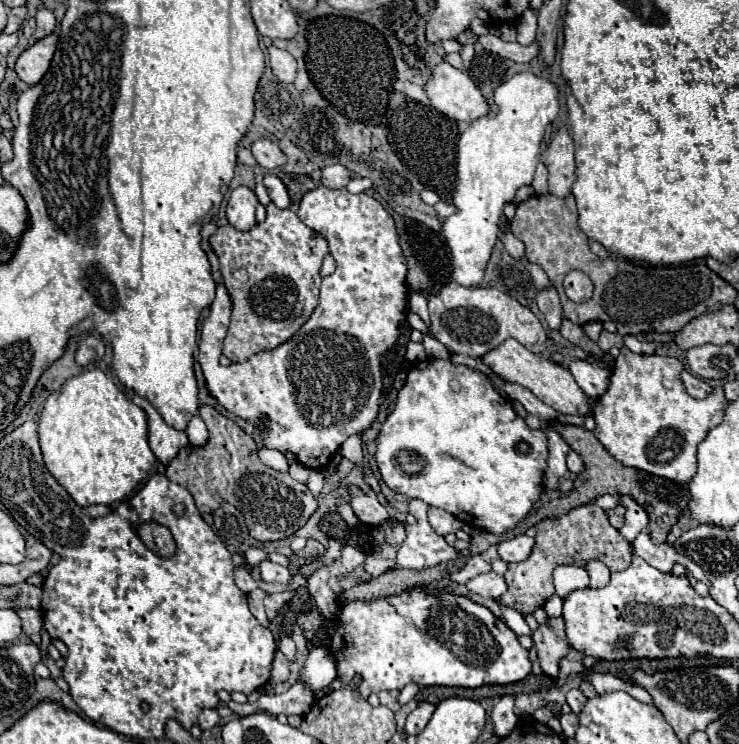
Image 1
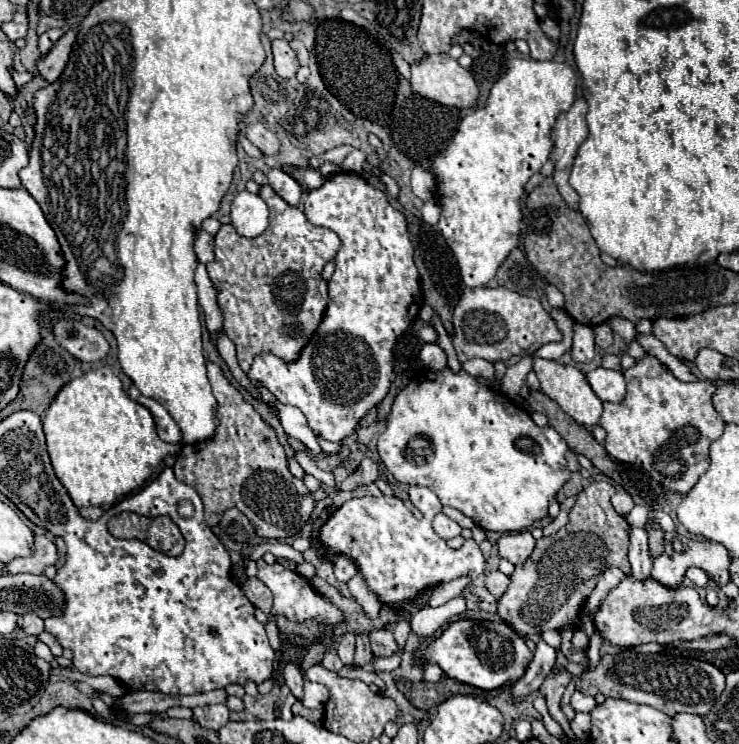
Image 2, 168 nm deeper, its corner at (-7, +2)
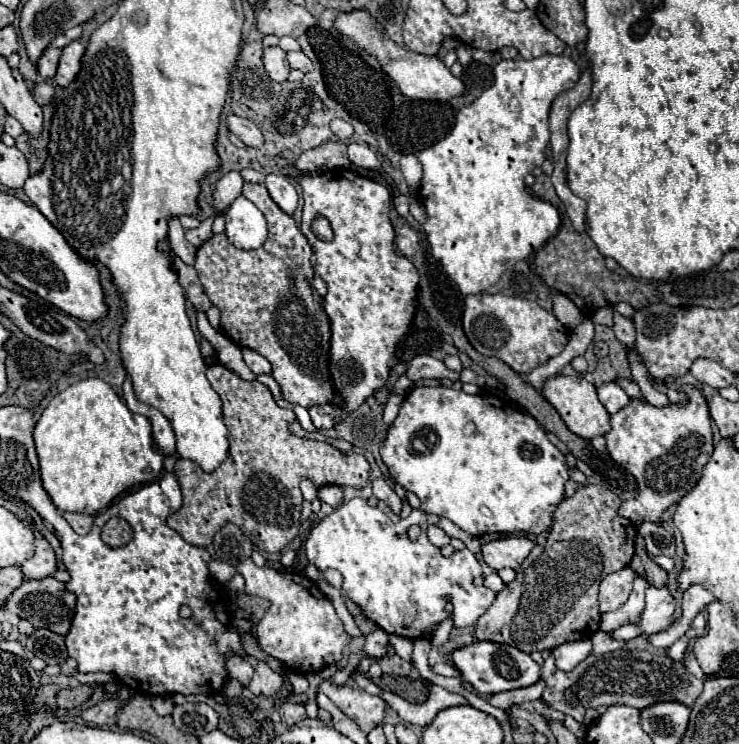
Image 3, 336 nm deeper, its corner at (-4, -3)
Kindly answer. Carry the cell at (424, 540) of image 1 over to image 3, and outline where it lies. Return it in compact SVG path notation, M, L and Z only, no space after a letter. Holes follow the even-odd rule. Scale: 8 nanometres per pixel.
M355 497L351 501L345 501L339 505L331 515L327 515L321 523L317 523L311 531L311 535L305 541L305 553L311 565L315 565L319 571L325 571L329 567L337 569L343 575L341 593L343 597L351 599L363 609L363 615L381 627L389 635L401 635L407 639L423 639L435 633L435 629L449 617L453 619L453 627L465 629L477 623L477 619L491 607L493 591L491 589L477 589L473 581L483 575L481 563L477 557L469 551L455 551L451 557L443 557L441 551L427 539L427 515L417 509L411 511L409 517L393 521L387 513L383 513L379 507L371 507L365 499ZM419 525L421 535L417 541L411 541L405 537L407 527ZM445 595L451 597L453 613L445 611Z

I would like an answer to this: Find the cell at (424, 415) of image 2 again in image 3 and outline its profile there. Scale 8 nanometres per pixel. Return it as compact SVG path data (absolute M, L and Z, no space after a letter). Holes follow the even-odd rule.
M415 387L413 393L409 393L399 409L399 415L393 423L393 427L389 429L383 445L381 445L381 459L383 463L389 467L389 473L393 477L395 483L399 483L405 491L411 491L419 497L421 501L421 509L427 515L437 515L437 517L447 517L449 521L453 521L459 529L479 537L485 533L545 533L551 529L553 525L553 511L555 507L561 503L563 495L565 495L565 481L569 479L569 467L565 461L565 455L549 441L547 433L543 431L543 427L529 415L529 413L521 413L517 409L513 409L511 405L503 403L501 399L493 397L493 395L467 395L463 391L455 391L449 387Z

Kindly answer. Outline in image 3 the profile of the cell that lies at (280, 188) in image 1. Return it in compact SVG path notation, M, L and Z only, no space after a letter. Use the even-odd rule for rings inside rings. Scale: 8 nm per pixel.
M267 175L265 187L269 189L269 195L279 205L279 209L285 211L287 215L293 215L293 211L297 209L297 191L295 191L295 187L281 175Z

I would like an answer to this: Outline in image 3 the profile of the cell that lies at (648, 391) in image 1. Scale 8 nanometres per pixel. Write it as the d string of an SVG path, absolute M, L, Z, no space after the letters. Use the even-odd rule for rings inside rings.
M685 385L681 391L689 395L687 405L657 409L647 401L631 399L627 407L611 415L611 431L605 435L609 455L635 477L639 491L635 501L622 502L618 513L633 523L659 523L661 513L679 503L679 499L697 485L701 471L713 453L711 417L703 393L689 385Z

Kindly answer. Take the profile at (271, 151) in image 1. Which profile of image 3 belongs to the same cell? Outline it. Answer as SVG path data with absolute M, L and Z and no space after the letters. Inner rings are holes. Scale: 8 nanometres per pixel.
M233 113L227 115L227 127L233 135L237 135L247 147L261 147L263 145L263 135L259 131L259 127L245 119L245 117L237 117Z

